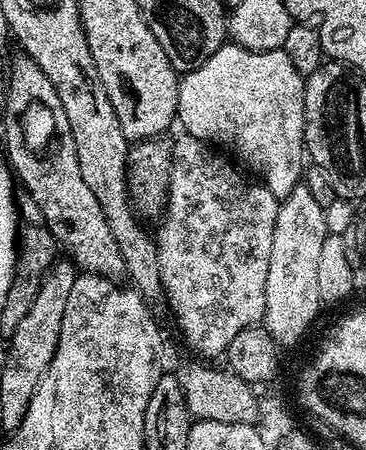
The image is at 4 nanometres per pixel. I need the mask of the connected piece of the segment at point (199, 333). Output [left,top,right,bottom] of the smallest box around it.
[155,133,279,357]

